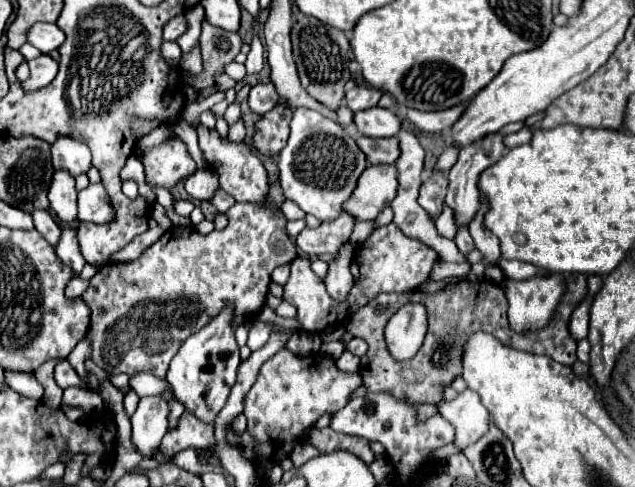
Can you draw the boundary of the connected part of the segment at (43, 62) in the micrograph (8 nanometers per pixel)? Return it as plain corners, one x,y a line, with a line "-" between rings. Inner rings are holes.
41,54
35,60
29,60
29,68
31,68
31,74
27,80
21,82
21,88
23,88
23,92
37,92
55,78
59,64
51,56

